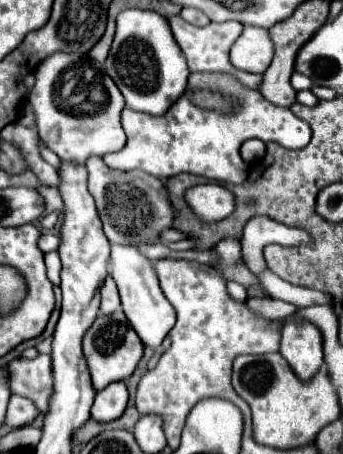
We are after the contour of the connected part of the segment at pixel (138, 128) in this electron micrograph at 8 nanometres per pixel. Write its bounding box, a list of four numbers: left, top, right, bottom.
[103,73,311,183]

